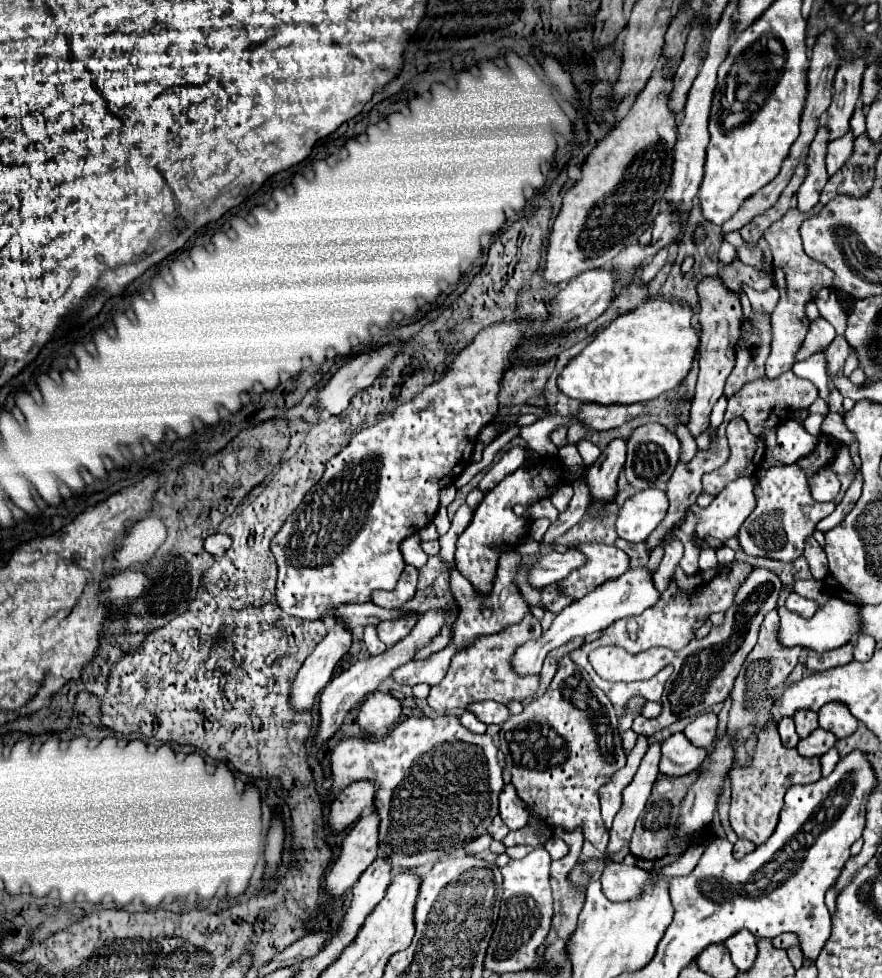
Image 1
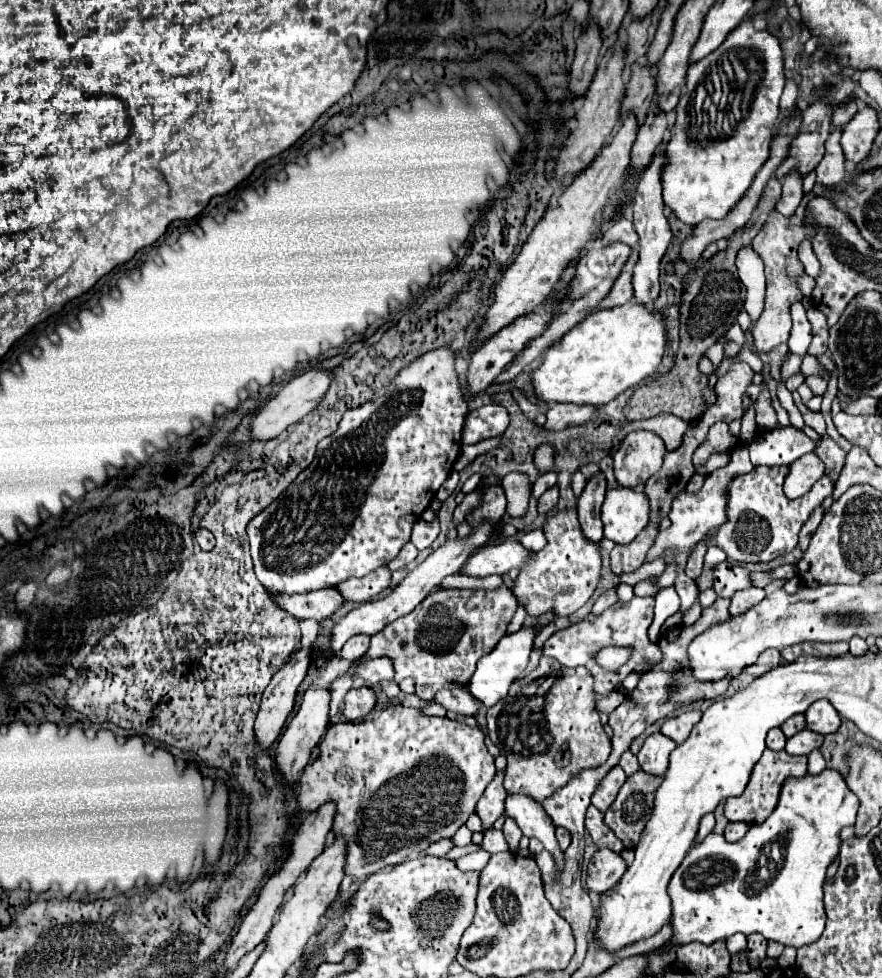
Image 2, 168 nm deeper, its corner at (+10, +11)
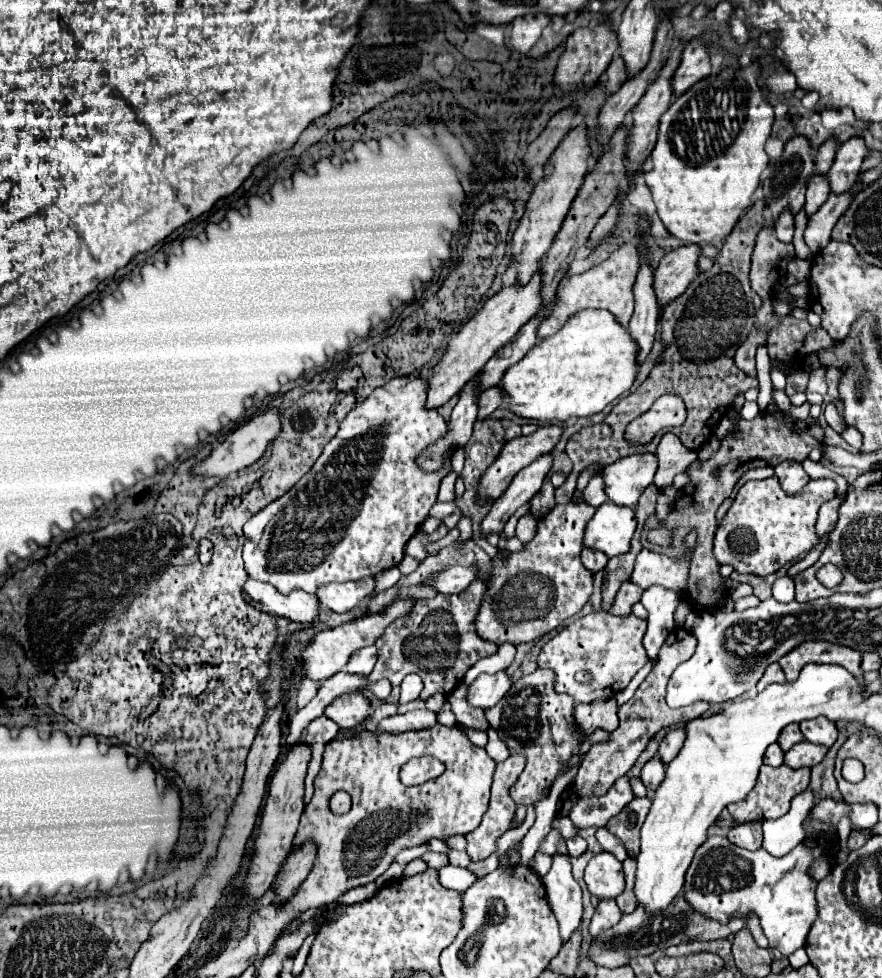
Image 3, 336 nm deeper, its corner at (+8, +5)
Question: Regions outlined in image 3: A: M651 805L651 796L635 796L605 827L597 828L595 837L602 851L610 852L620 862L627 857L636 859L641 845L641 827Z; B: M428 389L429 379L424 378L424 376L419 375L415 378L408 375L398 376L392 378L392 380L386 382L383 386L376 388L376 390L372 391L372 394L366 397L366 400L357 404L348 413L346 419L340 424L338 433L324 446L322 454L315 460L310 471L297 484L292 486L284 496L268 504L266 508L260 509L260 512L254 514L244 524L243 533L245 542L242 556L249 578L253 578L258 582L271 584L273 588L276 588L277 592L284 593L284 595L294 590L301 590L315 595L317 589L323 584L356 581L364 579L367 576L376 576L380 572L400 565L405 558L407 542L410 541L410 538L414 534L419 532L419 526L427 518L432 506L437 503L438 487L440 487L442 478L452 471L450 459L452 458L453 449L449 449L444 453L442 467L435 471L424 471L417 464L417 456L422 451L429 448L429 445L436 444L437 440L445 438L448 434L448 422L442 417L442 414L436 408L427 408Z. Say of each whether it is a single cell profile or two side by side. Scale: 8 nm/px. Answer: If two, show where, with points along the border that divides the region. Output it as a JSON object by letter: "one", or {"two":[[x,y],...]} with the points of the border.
{"A":{"two":[[604,827],[621,842],[628,856]]},"B":"one"}

